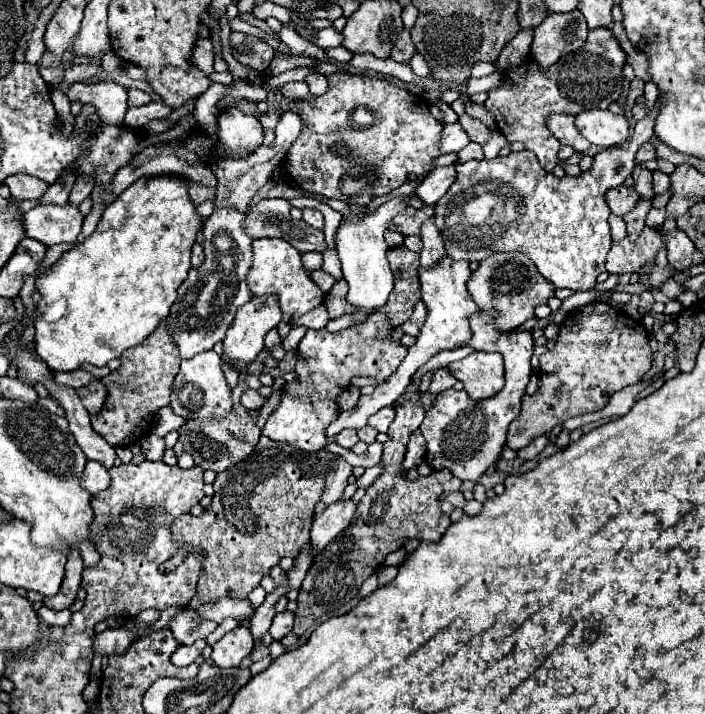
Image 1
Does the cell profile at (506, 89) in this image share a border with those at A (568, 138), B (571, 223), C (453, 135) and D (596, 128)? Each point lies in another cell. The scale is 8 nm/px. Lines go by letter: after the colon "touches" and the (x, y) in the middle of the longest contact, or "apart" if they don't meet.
A: touches (549, 128)
B: touches (537, 160)
C: apart
D: touches (591, 108)

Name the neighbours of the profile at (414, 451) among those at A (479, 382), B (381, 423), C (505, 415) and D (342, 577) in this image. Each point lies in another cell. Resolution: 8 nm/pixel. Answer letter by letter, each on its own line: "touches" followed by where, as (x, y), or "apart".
A: apart
B: apart
C: touches (424, 441)
D: touches (406, 450)

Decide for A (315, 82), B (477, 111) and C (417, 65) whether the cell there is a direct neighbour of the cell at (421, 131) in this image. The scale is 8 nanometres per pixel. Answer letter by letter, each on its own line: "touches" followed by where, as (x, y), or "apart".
A: touches (325, 91)
B: apart
C: apart

